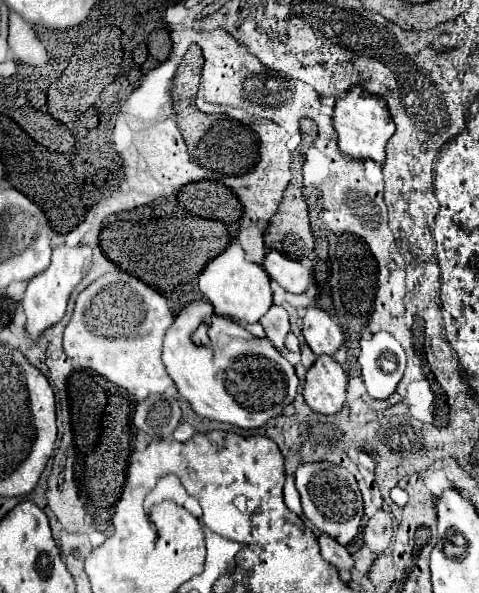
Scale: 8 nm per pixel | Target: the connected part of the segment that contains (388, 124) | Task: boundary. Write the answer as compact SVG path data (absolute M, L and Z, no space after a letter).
M352 87L344 97L336 99L332 125L338 133L338 147L344 155L350 155L352 159L372 159L376 163L384 163L384 147L394 135L394 121L384 99L368 95L362 87Z

